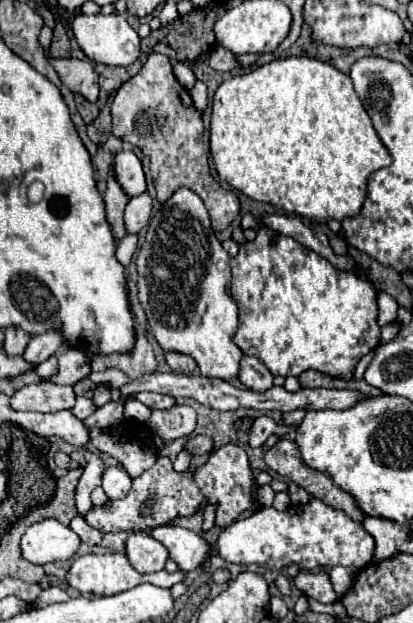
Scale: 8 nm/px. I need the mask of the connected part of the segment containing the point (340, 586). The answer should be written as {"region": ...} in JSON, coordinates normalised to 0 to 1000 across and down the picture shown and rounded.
{"region":[[[809,909],[804,915],[794,915],[799,934],[804,934],[804,941],[809,941],[809,947],[814,947],[818,957],[833,957],[833,950],[852,941],[852,931],[862,928],[862,918],[867,915],[838,912],[838,909]]]}

